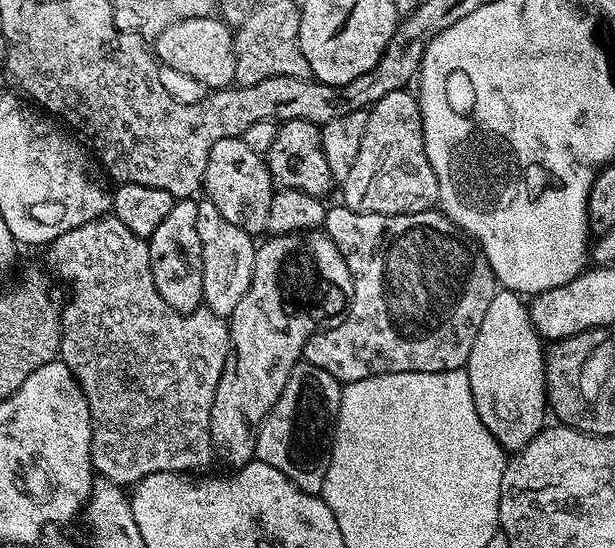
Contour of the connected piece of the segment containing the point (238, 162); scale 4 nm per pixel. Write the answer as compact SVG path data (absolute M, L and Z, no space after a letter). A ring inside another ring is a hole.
M242 137L219 140L219 144L211 148L203 194L208 202L219 208L226 220L235 224L235 228L243 228L243 232L254 236L264 235L267 231L267 212L271 212L274 193L273 177L264 157L252 151Z

